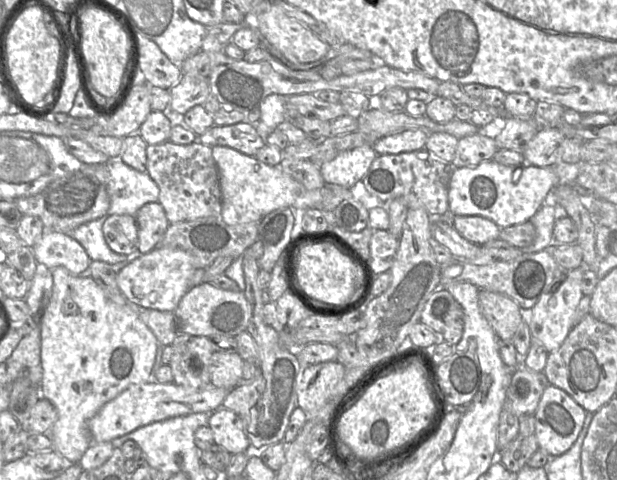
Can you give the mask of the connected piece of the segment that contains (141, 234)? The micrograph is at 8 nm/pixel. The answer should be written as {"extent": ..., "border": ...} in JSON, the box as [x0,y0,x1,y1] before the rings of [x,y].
{"extent":[135,202,170,253],"border":[[[158,202],[143,205],[135,214],[135,220],[138,227],[138,252],[148,253],[159,245],[170,223]]]}

